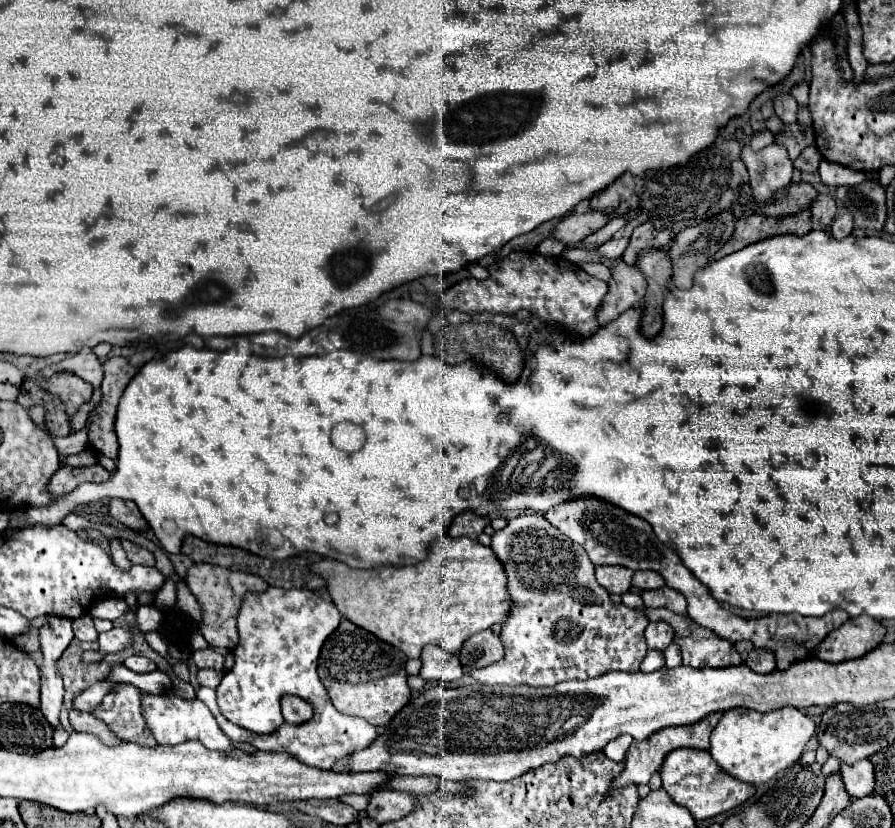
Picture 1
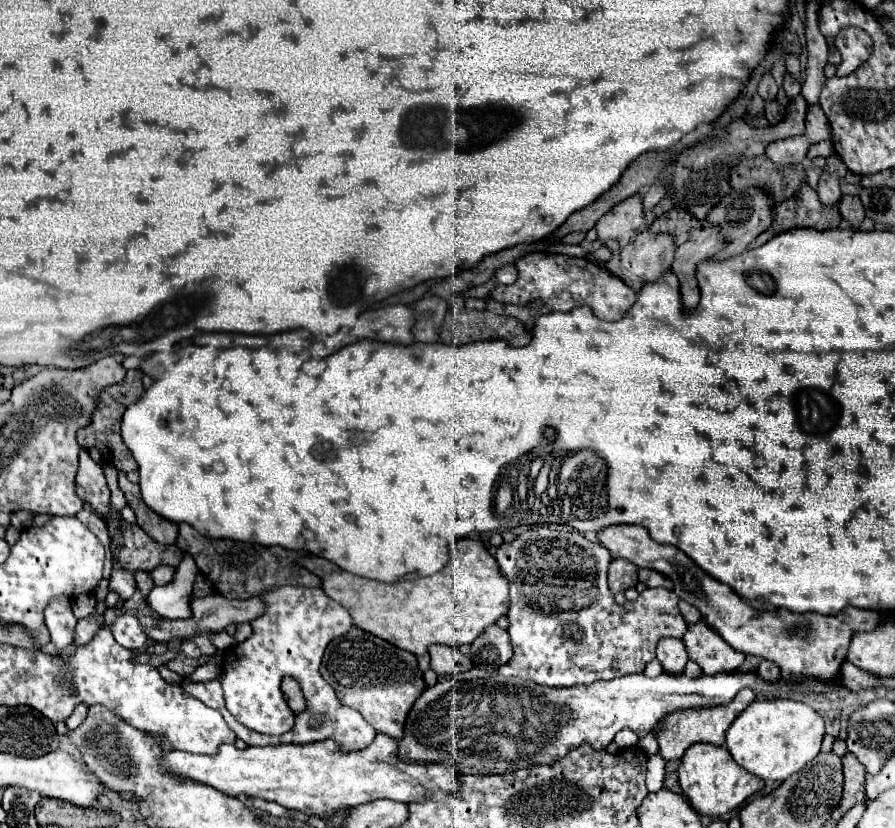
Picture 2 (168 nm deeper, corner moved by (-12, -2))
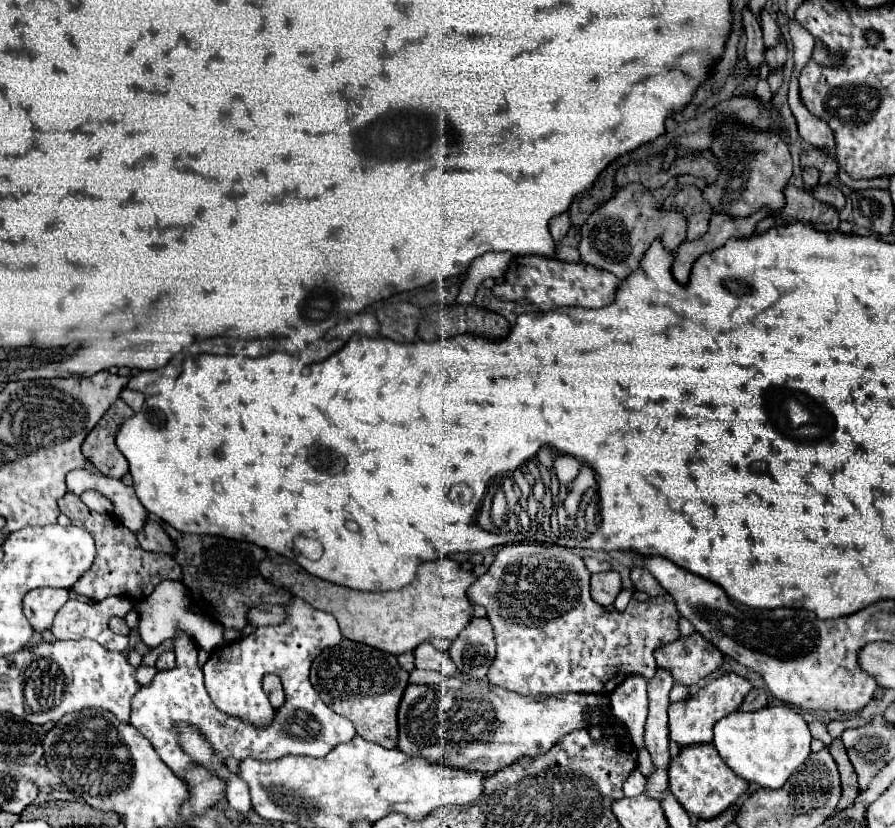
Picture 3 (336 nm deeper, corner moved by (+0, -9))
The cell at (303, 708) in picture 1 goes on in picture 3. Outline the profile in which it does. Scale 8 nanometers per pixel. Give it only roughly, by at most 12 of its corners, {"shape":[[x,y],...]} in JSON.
{"shape":[[265,675],[263,691],[273,709],[285,703],[281,679]]}

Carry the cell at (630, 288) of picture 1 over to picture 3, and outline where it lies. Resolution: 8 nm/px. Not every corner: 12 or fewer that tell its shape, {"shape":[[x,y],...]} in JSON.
{"shape":[[639,183],[581,227],[583,263],[623,281],[659,239],[677,251],[687,223]]}

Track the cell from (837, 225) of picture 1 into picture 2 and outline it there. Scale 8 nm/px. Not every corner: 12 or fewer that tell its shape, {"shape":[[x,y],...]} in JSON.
{"shape":[[841,196],[839,210],[851,228],[859,228],[865,208],[859,196]]}

